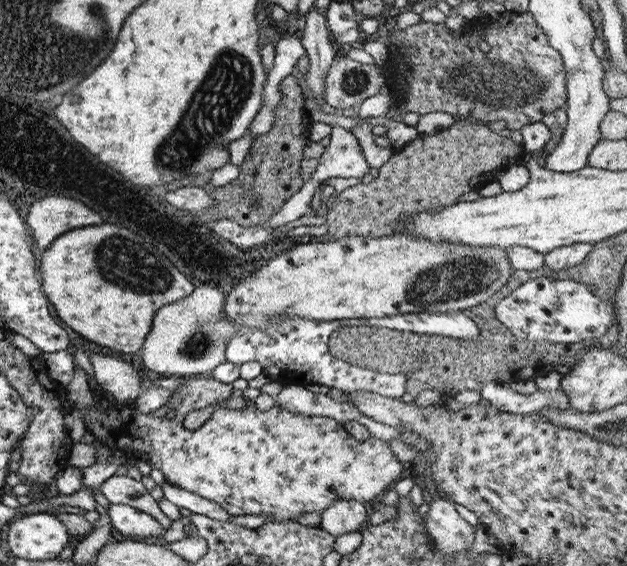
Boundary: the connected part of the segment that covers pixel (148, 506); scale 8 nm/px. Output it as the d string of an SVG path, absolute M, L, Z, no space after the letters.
M119 472L108 478L101 485L100 493L110 505L133 506L141 512L150 514L164 528L164 534L172 526L173 522L161 512L158 502L148 494L142 482L133 480L125 473Z

